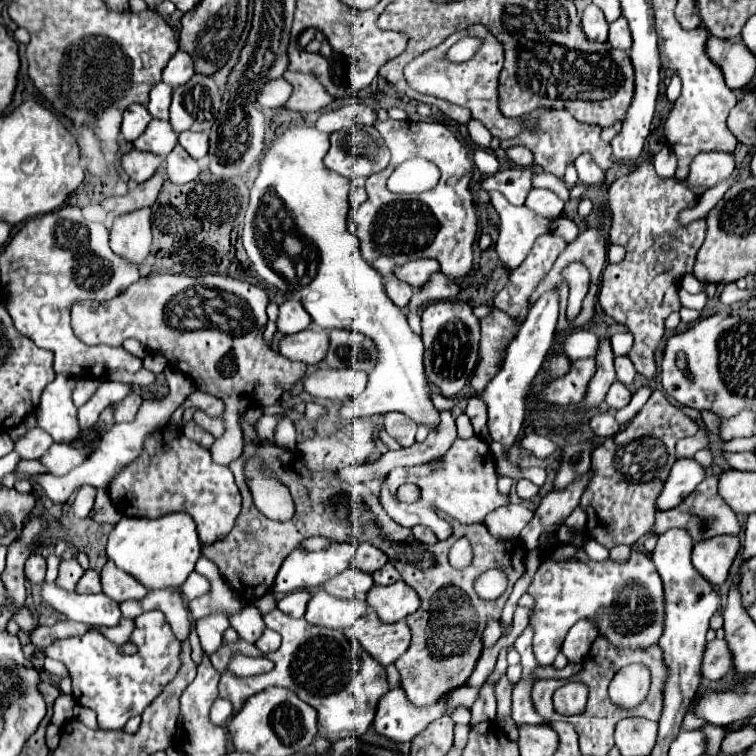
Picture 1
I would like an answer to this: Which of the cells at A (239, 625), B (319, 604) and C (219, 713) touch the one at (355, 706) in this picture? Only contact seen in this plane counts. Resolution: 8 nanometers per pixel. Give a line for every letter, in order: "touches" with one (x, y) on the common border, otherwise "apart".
A: touches (247, 641)
B: touches (321, 626)
C: touches (229, 701)

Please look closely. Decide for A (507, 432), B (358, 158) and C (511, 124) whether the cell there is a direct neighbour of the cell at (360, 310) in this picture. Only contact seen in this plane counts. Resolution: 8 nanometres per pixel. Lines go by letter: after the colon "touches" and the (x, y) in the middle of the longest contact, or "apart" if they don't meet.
A: touches (433, 403)
B: touches (325, 155)
C: apart

